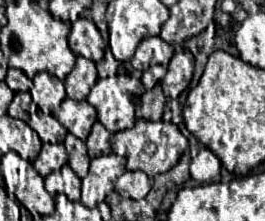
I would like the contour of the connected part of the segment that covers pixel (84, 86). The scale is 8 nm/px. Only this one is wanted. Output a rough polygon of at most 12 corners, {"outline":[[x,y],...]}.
{"outline":[[78,57],[64,79],[68,99],[84,101],[96,83],[94,61]]}

